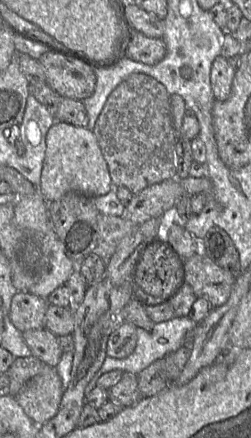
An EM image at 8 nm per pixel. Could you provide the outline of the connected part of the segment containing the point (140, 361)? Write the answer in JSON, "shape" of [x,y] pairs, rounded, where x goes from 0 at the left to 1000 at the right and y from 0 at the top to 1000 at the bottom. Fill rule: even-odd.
{"shape":[[[733,721],[614,737],[594,756],[542,749],[546,783],[526,808],[490,820],[426,813],[355,877],[450,845],[554,854],[614,824],[705,801],[745,781],[745,774],[761,781],[765,756],[781,744],[785,737],[753,721]]]}

